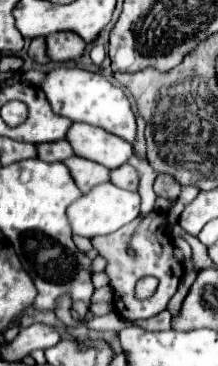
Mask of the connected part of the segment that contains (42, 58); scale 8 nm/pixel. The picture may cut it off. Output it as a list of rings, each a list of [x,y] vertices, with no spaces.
[[[36,37],[36,39],[30,43],[30,47],[28,47],[28,55],[30,55],[36,63],[46,65],[46,63],[50,61],[50,57],[48,57],[48,53],[46,53],[46,39],[44,39],[44,37]]]

